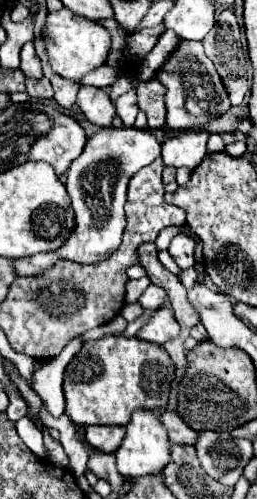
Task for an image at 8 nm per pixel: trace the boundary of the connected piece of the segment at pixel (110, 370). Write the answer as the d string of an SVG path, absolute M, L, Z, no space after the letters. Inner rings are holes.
M109 335L85 341L65 369L65 415L77 425L127 425L135 409L165 409L175 367L167 351L137 337Z

